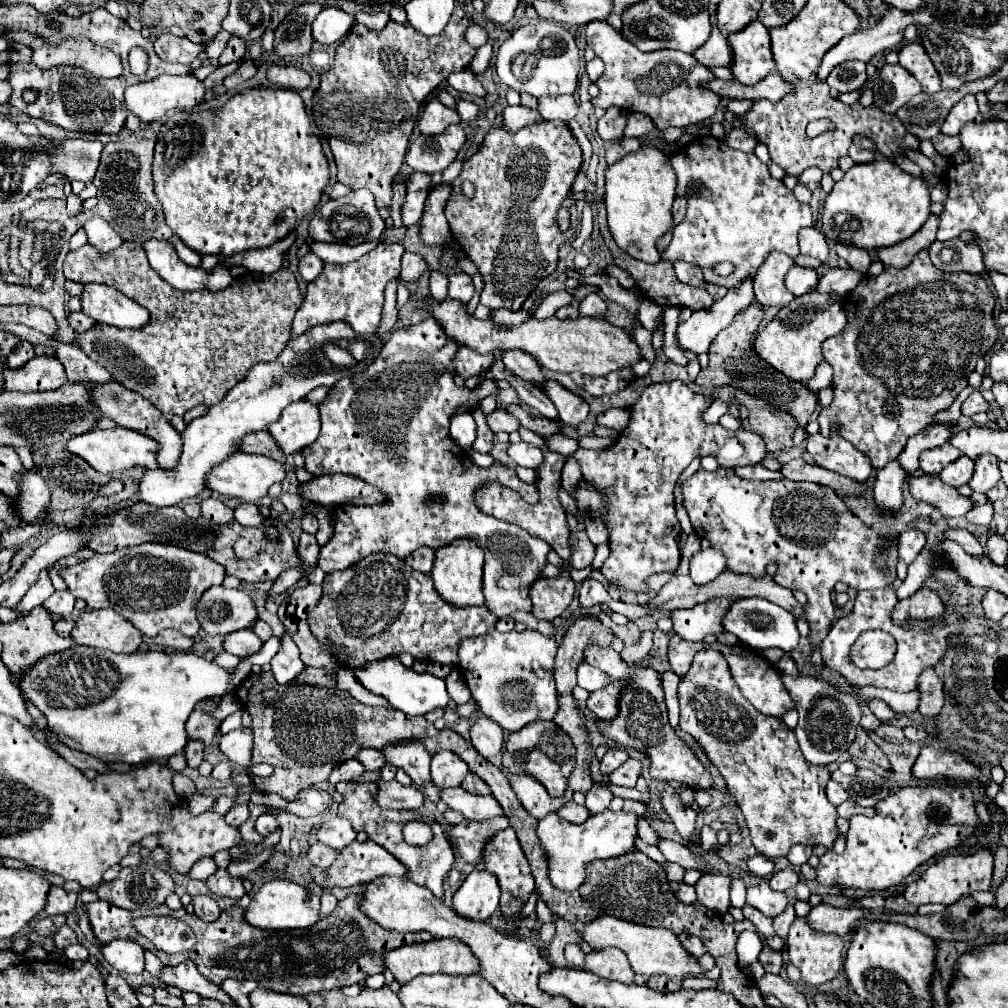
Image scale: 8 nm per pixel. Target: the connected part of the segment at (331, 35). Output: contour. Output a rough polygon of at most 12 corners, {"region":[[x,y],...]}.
{"region":[[323,8],[313,20],[313,38],[335,44],[355,24],[341,8]]}

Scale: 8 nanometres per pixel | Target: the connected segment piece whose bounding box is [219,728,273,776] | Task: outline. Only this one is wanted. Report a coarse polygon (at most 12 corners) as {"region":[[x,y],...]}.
{"region":[[253,732],[223,734],[219,750],[252,775],[270,775],[269,764],[251,763]]}

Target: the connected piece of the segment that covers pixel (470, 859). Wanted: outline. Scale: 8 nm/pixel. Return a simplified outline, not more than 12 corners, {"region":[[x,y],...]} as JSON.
{"region":[[463,820],[447,830],[451,848],[467,864],[483,862],[483,848],[509,820]]}

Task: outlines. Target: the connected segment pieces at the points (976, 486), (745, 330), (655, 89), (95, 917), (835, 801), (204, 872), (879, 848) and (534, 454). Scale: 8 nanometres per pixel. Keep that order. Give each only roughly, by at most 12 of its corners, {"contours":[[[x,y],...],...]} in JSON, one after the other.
{"contours":[[[977,456],[969,486],[989,492],[1001,478],[995,456]],[[755,302],[709,348],[703,386],[735,384],[805,428],[817,396],[753,352]],[[605,22],[585,40],[605,62],[593,106],[643,112],[659,130],[723,100],[691,54],[645,54]],[[107,902],[85,904],[95,936],[117,938],[117,918],[129,912]],[[827,782],[827,798],[833,806],[849,798],[837,782]],[[211,858],[199,860],[189,876],[193,880],[207,880],[217,872]],[[909,786],[851,816],[817,882],[883,892],[977,838],[971,788]],[[509,444],[509,458],[523,468],[539,468],[541,448]]]}

